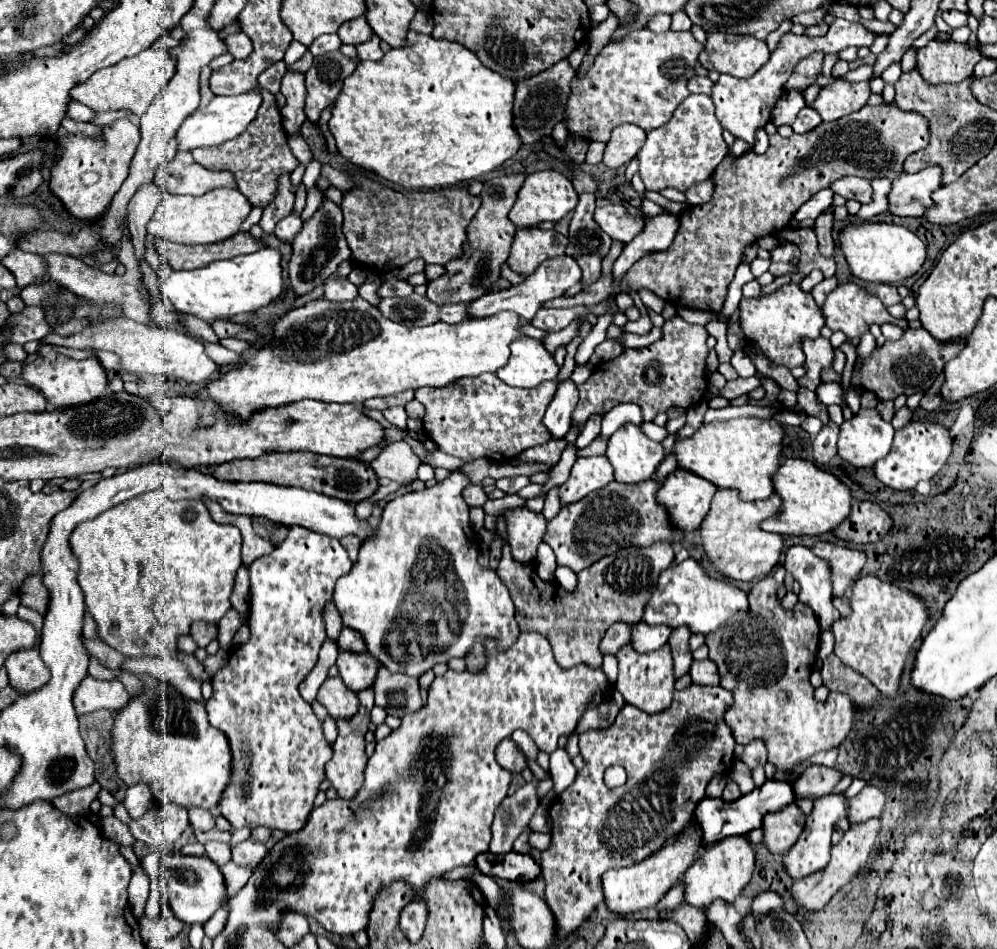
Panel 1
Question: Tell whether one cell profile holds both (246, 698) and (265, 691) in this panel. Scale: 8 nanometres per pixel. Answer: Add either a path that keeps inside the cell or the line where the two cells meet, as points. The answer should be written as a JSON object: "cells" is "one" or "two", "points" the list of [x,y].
{"cells":"one","points":[[256,696]]}

